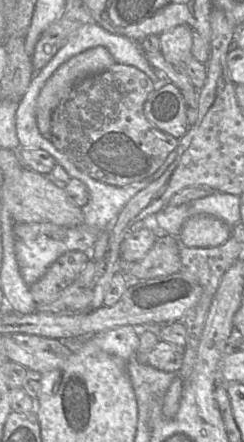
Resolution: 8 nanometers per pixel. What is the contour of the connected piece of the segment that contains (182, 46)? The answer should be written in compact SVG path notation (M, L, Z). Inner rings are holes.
M178 25L159 36L160 52L166 61L187 64L191 58L193 30L188 25Z

